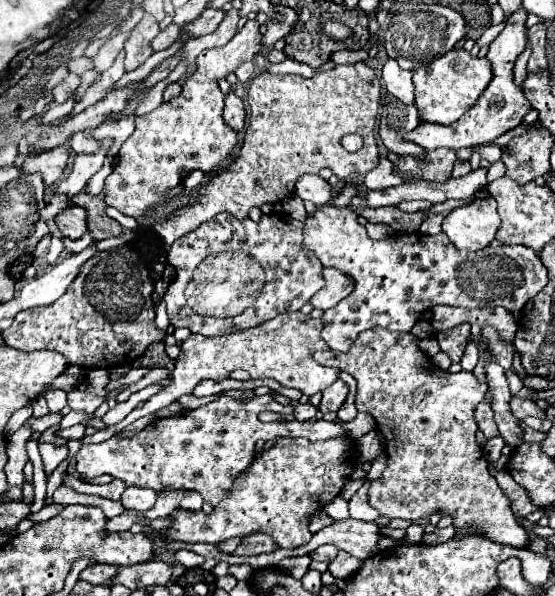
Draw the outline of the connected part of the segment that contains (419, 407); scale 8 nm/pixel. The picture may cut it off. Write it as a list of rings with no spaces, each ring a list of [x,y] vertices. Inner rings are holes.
[[[377,327],[363,331],[363,335],[355,339],[353,347],[347,353],[335,353],[331,349],[325,349],[313,355],[317,363],[347,371],[355,377],[355,407],[357,411],[369,413],[375,419],[377,431],[383,437],[387,467],[367,491],[369,505],[389,519],[419,519],[429,517],[433,511],[451,515],[455,535],[463,535],[463,529],[469,527],[471,533],[481,533],[495,543],[523,547],[529,537],[513,517],[509,499],[501,493],[497,481],[489,475],[483,449],[475,441],[477,423],[473,413],[477,403],[487,393],[487,383],[481,383],[473,373],[467,371],[449,373],[435,367],[431,359],[425,357],[425,353],[417,347],[417,343],[419,339],[413,333],[393,333],[389,329]]]

